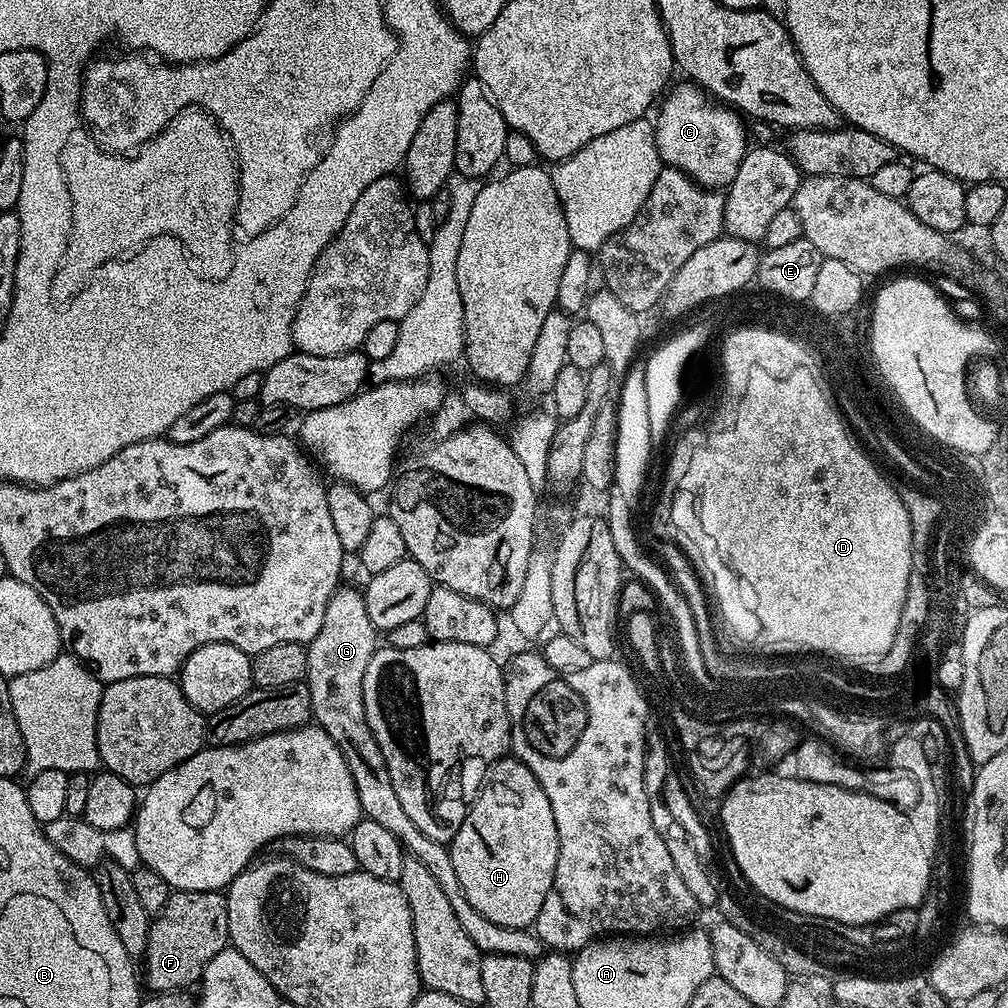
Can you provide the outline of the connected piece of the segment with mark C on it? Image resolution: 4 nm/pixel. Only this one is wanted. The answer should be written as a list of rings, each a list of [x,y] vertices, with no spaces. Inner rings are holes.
[[[691,82],[683,83],[659,101],[660,113],[654,116],[658,154],[667,167],[677,168],[700,187],[727,189],[750,147],[745,121],[737,109],[709,96],[703,88]]]

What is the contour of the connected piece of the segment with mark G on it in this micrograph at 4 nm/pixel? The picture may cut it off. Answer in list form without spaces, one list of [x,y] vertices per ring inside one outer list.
[[[347,586],[337,588],[336,593],[330,598],[330,602],[326,602],[322,630],[318,630],[318,634],[313,638],[311,644],[307,645],[306,683],[312,699],[312,720],[322,730],[326,730],[326,734],[330,734],[330,738],[334,738],[338,750],[342,750],[342,758],[346,758],[346,766],[350,770],[350,776],[354,778],[354,790],[358,790],[361,813],[367,819],[386,826],[386,830],[390,830],[390,834],[394,834],[394,838],[398,838],[405,853],[418,858],[418,862],[422,862],[422,866],[426,866],[426,870],[430,870],[430,874],[434,874],[438,887],[446,893],[450,906],[454,906],[454,914],[458,914],[458,922],[462,925],[462,930],[466,930],[470,942],[474,942],[474,946],[478,946],[478,950],[482,954],[524,956],[530,961],[535,961],[542,952],[540,937],[536,935],[535,931],[528,928],[498,926],[498,922],[490,922],[490,918],[482,918],[482,914],[478,914],[478,910],[474,910],[474,906],[470,906],[470,902],[466,902],[466,894],[462,894],[462,886],[459,884],[458,874],[454,870],[449,845],[434,842],[434,838],[426,838],[426,834],[422,834],[422,830],[418,830],[418,826],[414,826],[414,822],[410,822],[406,810],[402,810],[402,802],[398,802],[398,794],[394,794],[394,782],[390,782],[390,770],[386,770],[386,758],[382,758],[382,750],[378,750],[378,742],[374,738],[374,734],[370,730],[370,722],[366,718],[364,691],[362,690],[362,682],[366,678],[366,666],[370,666],[370,658],[376,653],[378,647],[376,636],[378,637],[378,629],[374,626],[374,622],[370,622],[370,614],[366,614],[363,591],[356,589],[355,592],[354,589],[347,588]]]

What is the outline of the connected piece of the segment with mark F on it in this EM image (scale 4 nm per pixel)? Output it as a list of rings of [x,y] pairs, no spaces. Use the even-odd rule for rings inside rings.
[[[173,891],[169,895],[166,906],[161,912],[155,913],[152,925],[150,926],[150,934],[148,935],[148,941],[146,942],[146,950],[142,957],[142,963],[144,963],[144,976],[142,972],[142,980],[149,984],[153,993],[158,992],[179,992],[181,990],[188,990],[199,981],[206,970],[206,962],[210,962],[210,958],[214,958],[214,954],[218,954],[223,948],[229,947],[230,941],[228,939],[228,898],[223,891],[218,892],[177,892]]]

